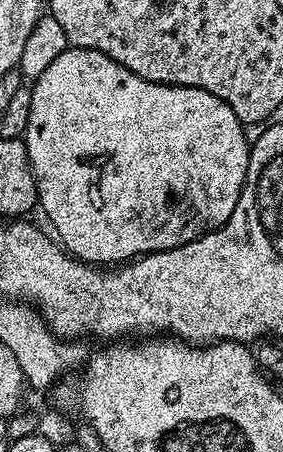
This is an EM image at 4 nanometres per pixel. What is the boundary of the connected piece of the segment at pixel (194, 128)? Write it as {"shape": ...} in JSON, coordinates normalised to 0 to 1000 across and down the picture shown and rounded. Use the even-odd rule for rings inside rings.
{"shape":[[[244,104],[226,117],[201,122],[201,131],[173,139],[170,153],[120,173],[106,201],[102,272],[88,310],[102,361],[138,425],[134,460],[152,462],[170,493],[194,504],[191,522],[251,566],[339,591],[406,591],[527,560],[565,560],[587,551],[640,546],[671,533],[696,533],[721,515],[774,507],[823,476],[823,458],[837,458],[837,440],[866,405],[887,321],[880,303],[873,312],[876,288],[859,270],[837,263],[837,254],[823,254],[823,246],[792,223],[767,219],[767,210],[739,210],[739,201],[710,201],[696,192],[565,188],[555,179],[498,175],[357,113],[261,104]]]}

